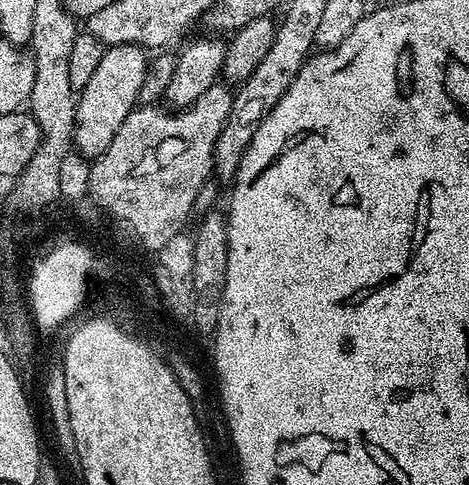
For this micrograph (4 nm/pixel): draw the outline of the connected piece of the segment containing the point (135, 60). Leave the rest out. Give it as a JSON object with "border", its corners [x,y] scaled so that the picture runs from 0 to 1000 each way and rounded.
{"border":[[[292,91],[235,95],[222,105],[205,151],[173,184],[160,219],[158,311],[207,326],[232,309],[232,293],[241,293],[249,268],[258,268],[258,252],[267,252],[267,243],[290,221],[301,194],[301,169],[309,169],[316,142],[316,109]]]}

